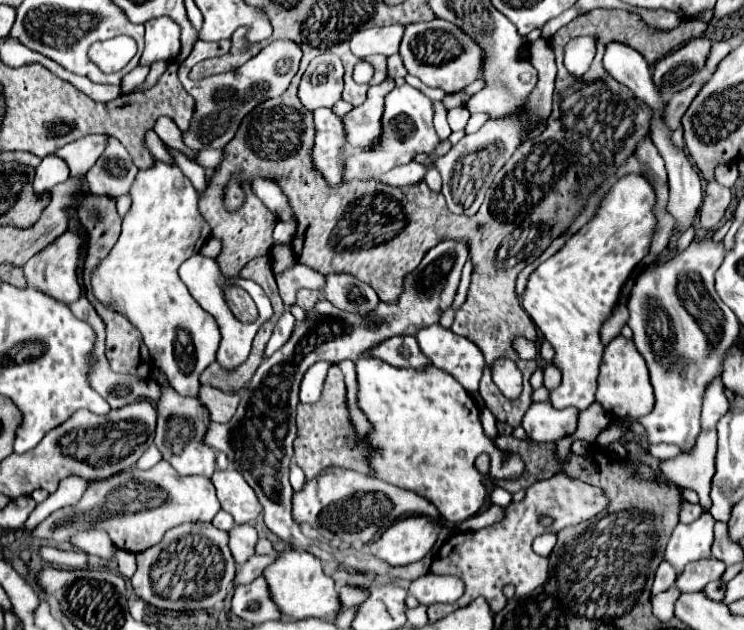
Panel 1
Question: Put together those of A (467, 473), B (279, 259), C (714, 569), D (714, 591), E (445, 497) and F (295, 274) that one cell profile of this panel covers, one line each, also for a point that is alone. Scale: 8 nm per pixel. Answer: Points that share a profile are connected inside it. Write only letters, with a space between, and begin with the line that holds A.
A E
B
C
D
F

